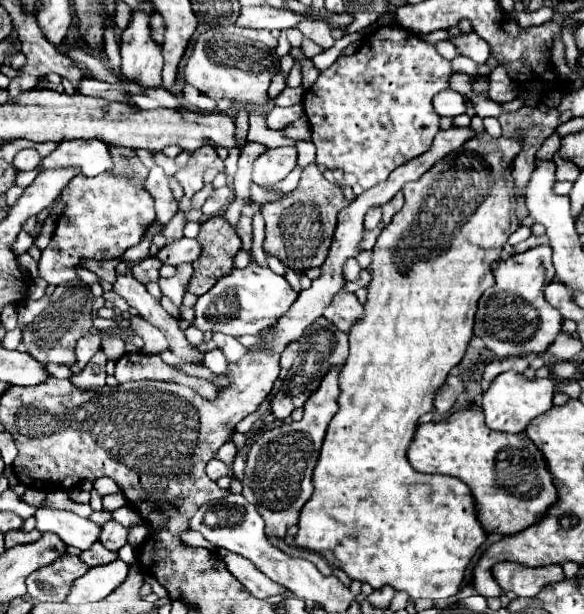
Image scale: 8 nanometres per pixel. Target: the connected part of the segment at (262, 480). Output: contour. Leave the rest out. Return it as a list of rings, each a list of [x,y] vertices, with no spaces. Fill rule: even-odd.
[[[331,368],[329,374],[323,378],[319,390],[311,394],[311,398],[305,402],[305,416],[299,422],[283,424],[279,428],[267,430],[263,436],[259,436],[247,454],[247,466],[245,466],[245,478],[243,482],[243,496],[247,502],[253,502],[253,506],[259,510],[259,514],[265,518],[265,534],[273,536],[277,540],[283,540],[287,534],[287,528],[297,524],[299,510],[313,494],[313,470],[319,458],[319,450],[323,444],[323,436],[327,430],[327,424],[337,412],[337,396],[339,396],[339,368]]]

